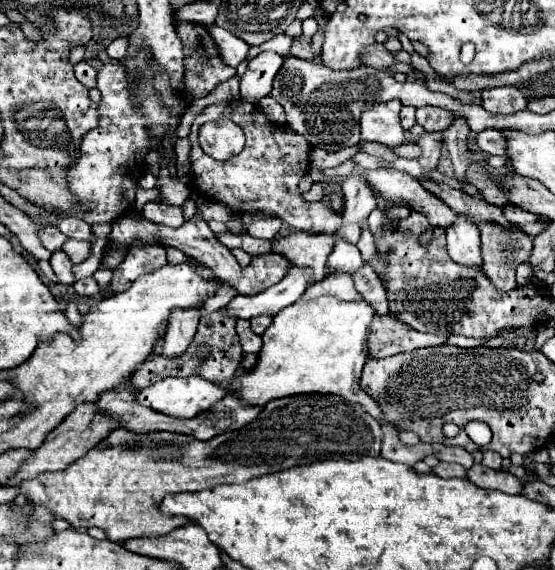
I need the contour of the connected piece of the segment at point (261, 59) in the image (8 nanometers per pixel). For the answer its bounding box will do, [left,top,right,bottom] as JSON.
[241,52,283,104]

